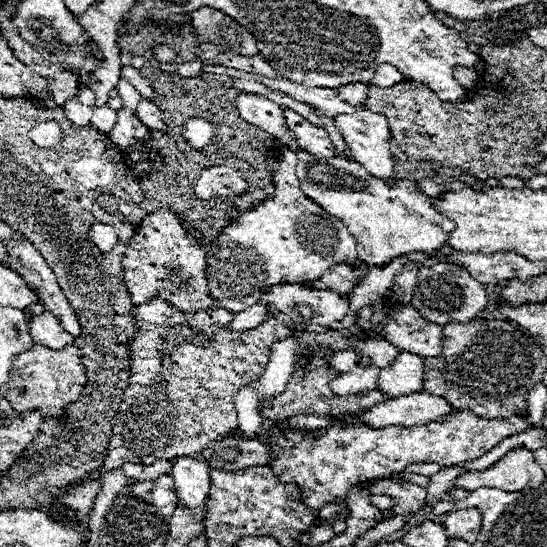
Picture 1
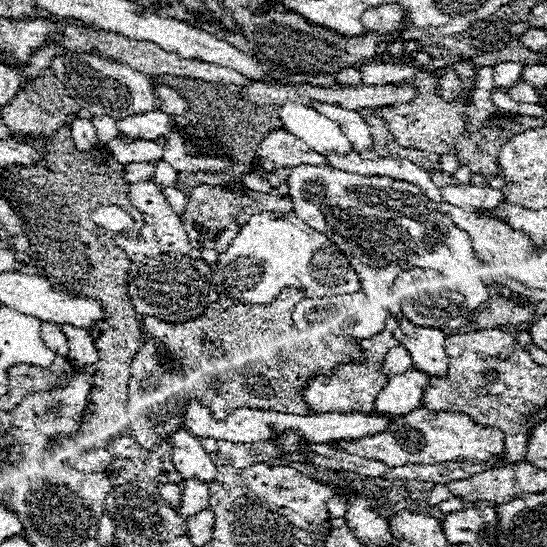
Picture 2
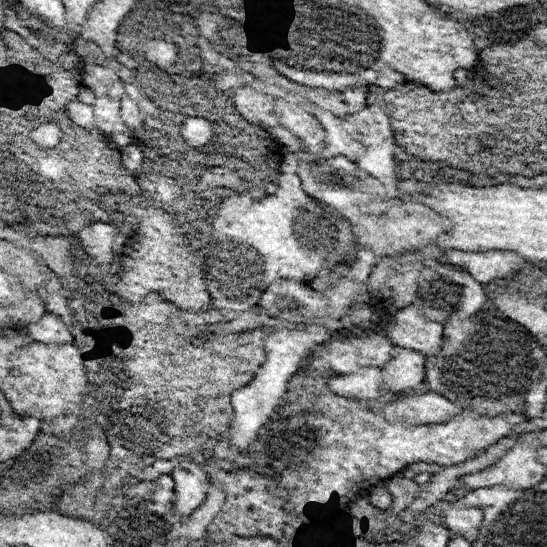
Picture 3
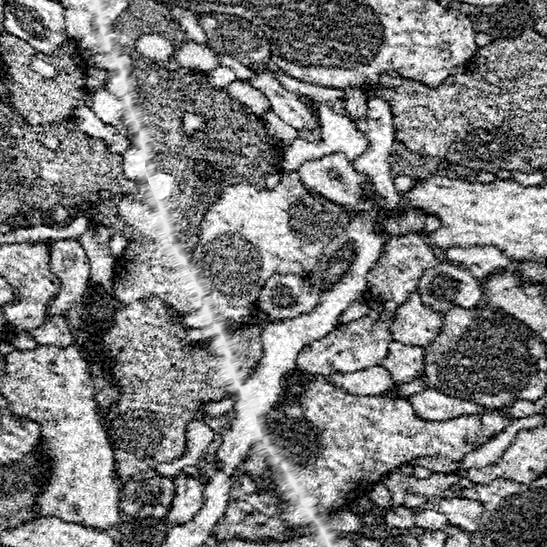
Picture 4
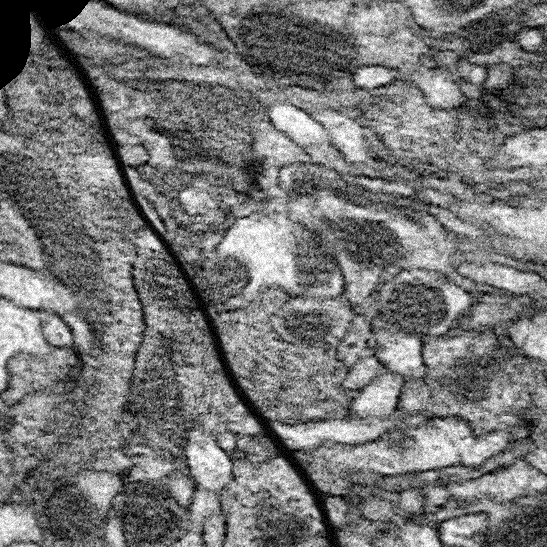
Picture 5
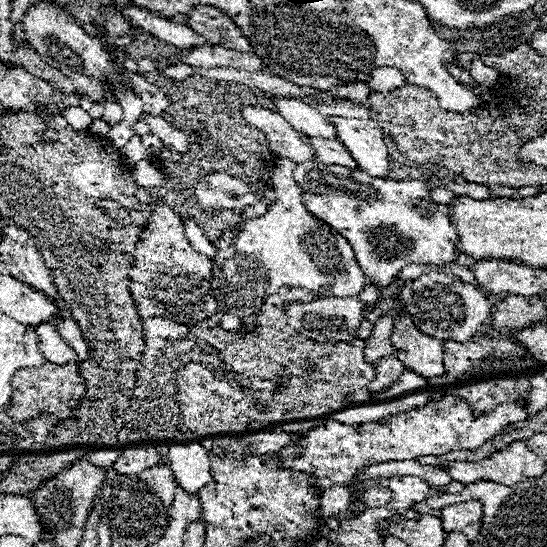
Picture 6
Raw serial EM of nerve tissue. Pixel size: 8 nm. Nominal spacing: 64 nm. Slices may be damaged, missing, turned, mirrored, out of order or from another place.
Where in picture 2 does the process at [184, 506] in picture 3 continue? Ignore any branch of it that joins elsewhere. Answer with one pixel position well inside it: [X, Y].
[191, 462]

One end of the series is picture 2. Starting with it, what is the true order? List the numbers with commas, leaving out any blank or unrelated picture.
2, 5, 6, 1, 3, 4

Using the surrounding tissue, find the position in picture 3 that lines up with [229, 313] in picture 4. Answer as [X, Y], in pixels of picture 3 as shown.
[231, 317]

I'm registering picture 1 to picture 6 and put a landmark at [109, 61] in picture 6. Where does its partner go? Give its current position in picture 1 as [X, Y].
[109, 58]

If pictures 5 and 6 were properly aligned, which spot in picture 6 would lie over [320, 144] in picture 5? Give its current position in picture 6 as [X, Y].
[334, 145]

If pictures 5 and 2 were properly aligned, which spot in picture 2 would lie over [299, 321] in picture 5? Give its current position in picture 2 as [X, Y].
[318, 316]

